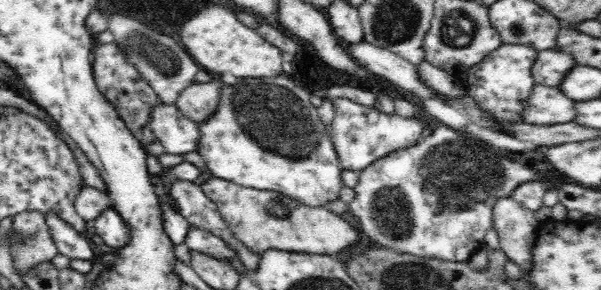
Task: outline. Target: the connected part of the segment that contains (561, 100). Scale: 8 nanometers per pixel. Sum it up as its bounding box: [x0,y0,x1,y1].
[522,84,576,125]

